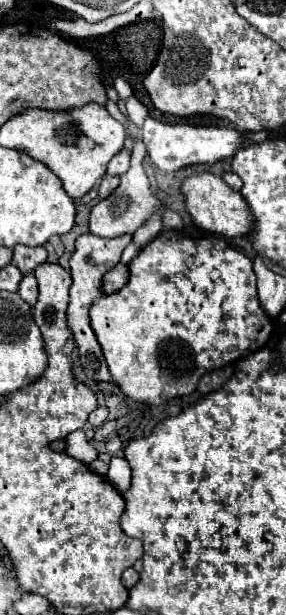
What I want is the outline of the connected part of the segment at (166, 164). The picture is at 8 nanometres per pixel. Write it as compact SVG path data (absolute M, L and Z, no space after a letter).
M152 117L142 127L142 137L152 157L152 163L168 173L176 173L188 165L214 165L220 159L234 157L234 153L248 143L248 139L230 127L192 127L192 125L168 125Z

